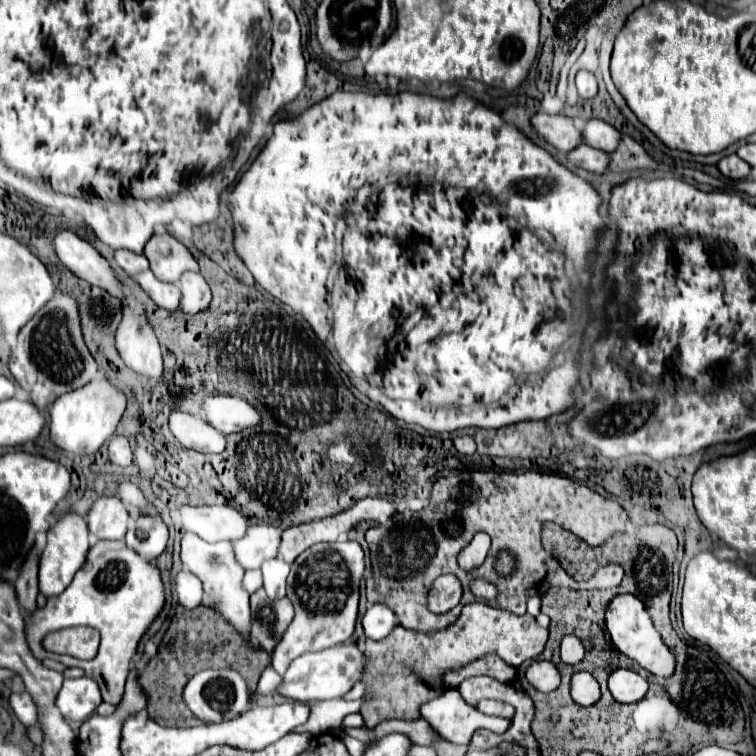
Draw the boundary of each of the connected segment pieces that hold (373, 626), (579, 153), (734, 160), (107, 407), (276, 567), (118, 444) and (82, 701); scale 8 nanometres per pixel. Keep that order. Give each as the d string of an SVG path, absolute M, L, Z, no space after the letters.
M375 603L367 609L367 613L363 615L363 629L365 629L365 635L373 641L381 641L385 639L391 629L397 625L397 619L395 619L395 613L391 609L387 609L387 605L381 605L381 603Z
M585 143L577 145L575 149L571 149L567 153L567 159L575 165L575 167L581 167L585 171L593 171L593 173L605 173L607 169L607 153L599 151L599 149L593 149Z
M729 155L729 157L723 157L719 163L717 163L719 171L725 175L725 177L731 177L731 179L743 179L749 175L751 167L739 159L737 155Z
M91 381L81 389L65 393L55 401L49 411L49 439L55 447L75 453L91 455L95 453L113 433L125 411L125 395L113 387L109 381Z
M269 559L261 565L261 571L263 571L263 587L267 595L273 601L285 597L285 579L289 575L289 565L281 559Z
M121 435L113 437L113 439L109 441L107 451L109 451L109 459L111 459L113 465L119 465L119 467L131 465L133 453L131 453L131 447L129 447L129 443L127 443L125 437L121 437Z
M65 679L63 687L55 699L55 707L61 711L61 715L69 721L85 721L95 713L95 709L101 705L101 691L99 685L89 679Z

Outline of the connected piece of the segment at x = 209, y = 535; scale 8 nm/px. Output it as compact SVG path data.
M181 507L187 523L187 531L197 533L205 541L231 541L239 539L247 531L245 517L231 507Z

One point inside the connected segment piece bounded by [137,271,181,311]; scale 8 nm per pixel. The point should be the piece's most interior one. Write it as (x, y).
(166, 295)

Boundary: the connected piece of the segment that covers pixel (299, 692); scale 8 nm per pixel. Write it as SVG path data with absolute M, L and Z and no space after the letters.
M355 643L329 647L329 649L323 649L323 651L317 651L317 653L305 653L301 657L297 657L289 665L289 669L283 675L283 683L279 685L277 693L287 697L287 699L303 701L303 703L313 703L313 701L319 701L319 699L341 697L359 679L359 675L363 673L363 665L365 665L365 657L357 649Z

